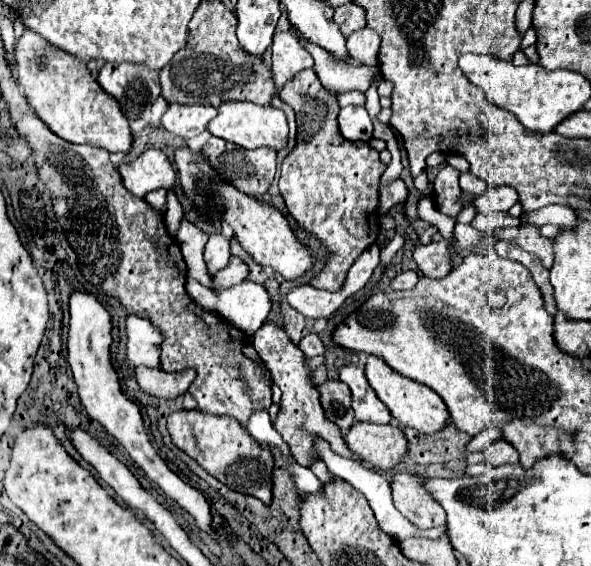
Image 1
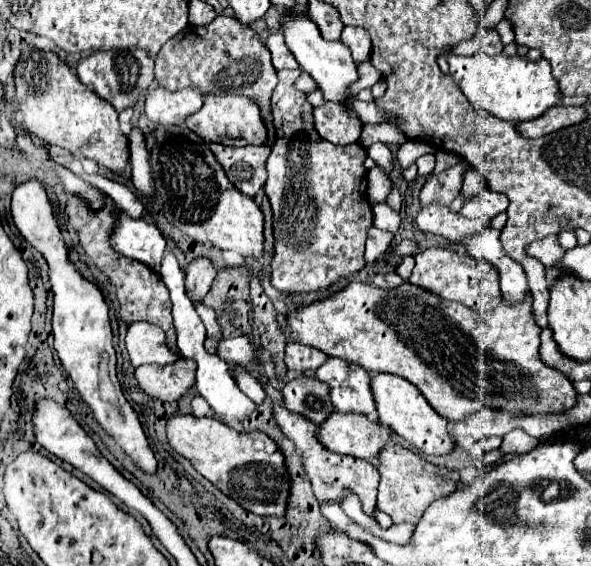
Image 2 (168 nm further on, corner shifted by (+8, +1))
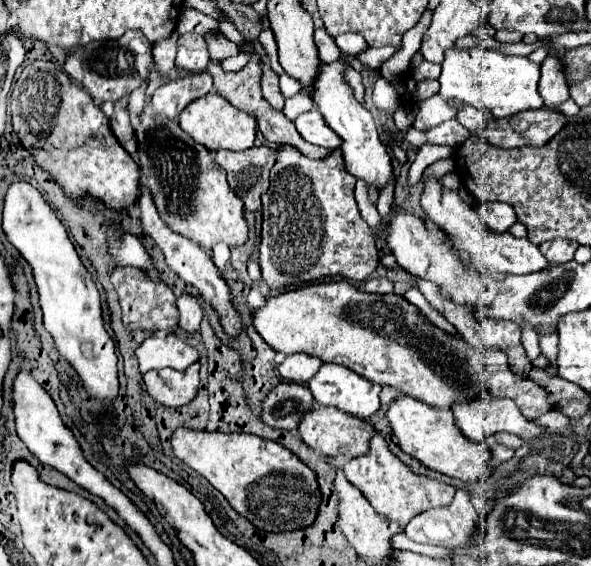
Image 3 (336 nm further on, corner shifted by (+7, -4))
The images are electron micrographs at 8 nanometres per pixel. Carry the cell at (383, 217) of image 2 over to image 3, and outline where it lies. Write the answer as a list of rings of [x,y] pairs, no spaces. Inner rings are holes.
[[[388,184],[388,186],[384,188],[384,192],[380,194],[380,198],[378,198],[378,204],[376,204],[382,218],[388,218],[388,216],[390,216],[392,204],[394,204],[394,186]]]

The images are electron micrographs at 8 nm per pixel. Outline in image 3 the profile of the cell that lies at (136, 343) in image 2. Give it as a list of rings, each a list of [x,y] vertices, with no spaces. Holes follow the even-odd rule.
[[[168,334],[164,338],[150,336],[142,342],[142,346],[136,350],[140,372],[146,374],[148,370],[156,368],[174,368],[174,370],[186,370],[192,362],[198,362],[200,354],[194,346],[186,344],[174,334]]]

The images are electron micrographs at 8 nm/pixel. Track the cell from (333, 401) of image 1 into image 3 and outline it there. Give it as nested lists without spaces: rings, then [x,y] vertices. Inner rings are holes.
[[[280,382],[262,402],[260,420],[272,428],[294,430],[304,416],[312,408],[312,394],[306,386],[294,382]]]

